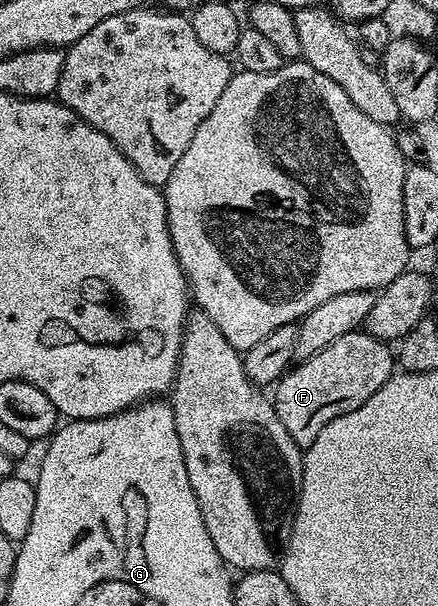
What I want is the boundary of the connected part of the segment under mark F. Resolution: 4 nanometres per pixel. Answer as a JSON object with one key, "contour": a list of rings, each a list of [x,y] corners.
{"contour":[[[364,329],[352,330],[347,336],[339,336],[335,344],[327,344],[323,352],[315,352],[315,356],[286,370],[272,387],[271,401],[291,440],[299,447],[308,448],[331,420],[339,420],[339,416],[355,412],[359,404],[367,404],[394,373],[395,354],[390,343],[380,342]]]}

